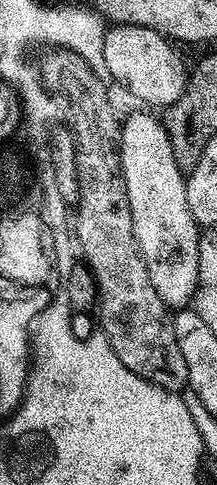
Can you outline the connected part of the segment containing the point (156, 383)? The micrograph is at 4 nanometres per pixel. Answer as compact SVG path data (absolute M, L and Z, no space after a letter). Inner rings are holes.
M52 50L48 57L44 61L39 61L38 71L40 78L44 82L44 87L51 90L53 93L62 95L68 99L68 104L72 107L72 116L76 119L74 123L74 131L76 134L76 157L78 158L78 190L80 191L80 197L77 198L74 211L74 236L78 241L78 248L84 251L82 256L83 263L88 265L88 268L92 272L92 277L96 280L96 290L98 293L98 313L100 312L100 324L104 327L103 339L112 347L112 354L118 358L118 362L122 366L126 366L128 372L132 372L141 380L149 380L152 383L153 388L164 388L169 394L180 394L184 389L188 388L188 371L186 370L186 358L182 358L182 350L180 349L180 337L174 330L172 325L173 313L170 311L167 304L162 302L162 298L158 298L158 290L154 290L154 282L150 282L150 274L146 270L146 262L142 258L142 254L138 250L136 245L136 239L134 238L134 222L130 218L130 202L128 201L128 195L126 194L126 182L124 181L124 170L120 167L120 154L118 151L118 141L120 139L120 129L122 127L121 121L116 120L116 116L112 113L112 104L108 101L108 96L104 93L104 88L100 85L98 77L92 73L93 69L86 63L86 61L80 59L79 56L74 52L67 50Z

